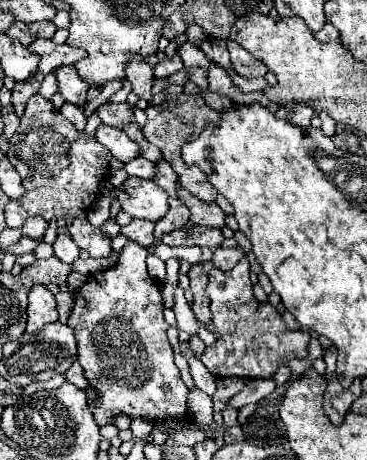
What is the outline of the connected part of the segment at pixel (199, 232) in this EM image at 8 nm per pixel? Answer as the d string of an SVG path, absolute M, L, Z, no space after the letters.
M195 225L191 229L191 235L163 235L163 243L171 245L171 247L179 247L179 245L197 245L197 247L209 247L209 249L217 249L223 243L223 233L221 229L209 229L209 227L199 227Z

